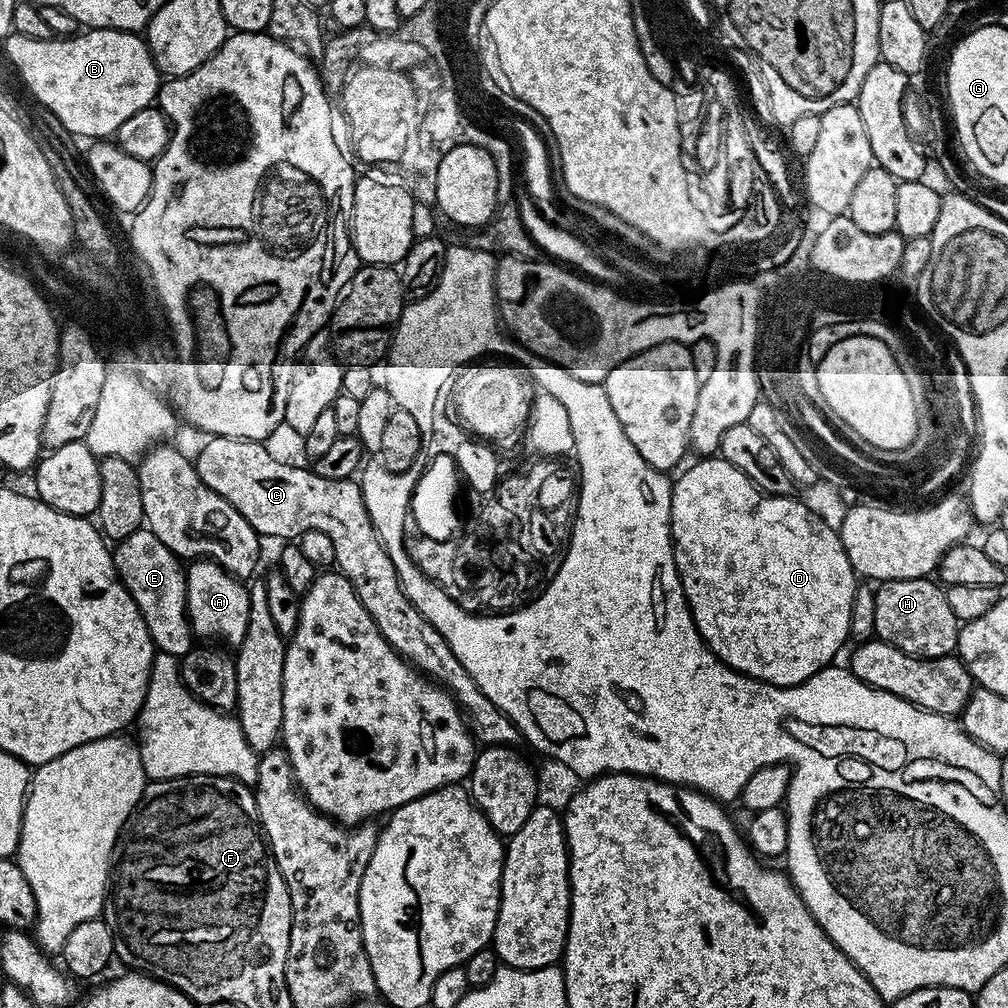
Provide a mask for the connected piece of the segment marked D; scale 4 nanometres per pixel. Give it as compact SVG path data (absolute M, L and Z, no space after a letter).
M700 458L693 468L688 468L680 477L675 477L672 485L672 557L676 563L676 573L680 576L680 585L692 611L692 617L700 636L723 664L736 672L743 672L765 684L776 684L779 688L788 688L809 680L815 672L829 667L840 652L840 647L850 636L850 610L854 594L858 587L856 571L852 569L846 550L840 541L837 529L826 526L818 515L807 508L803 499L792 496L770 496L761 492L756 484L742 470L721 458Z

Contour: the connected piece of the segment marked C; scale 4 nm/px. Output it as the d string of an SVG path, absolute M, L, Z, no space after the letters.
M214 436L205 439L205 444L201 446L200 453L194 456L196 473L214 494L222 494L246 522L260 535L278 535L286 542L295 541L303 532L310 530L322 530L322 534L330 537L330 542L334 542L334 554L338 571L354 586L354 594L358 594L358 602L366 606L366 614L374 618L374 626L390 642L390 646L400 655L403 660L407 660L417 672L423 674L427 679L445 687L456 699L456 707L460 709L467 725L468 731L481 745L491 746L493 744L503 744L505 746L516 746L521 743L522 737L512 719L502 710L498 710L495 699L486 694L470 678L468 671L458 662L454 654L452 644L435 628L433 621L420 613L410 602L410 598L404 593L404 587L400 581L398 570L390 558L390 554L380 541L380 535L376 532L376 527L372 524L370 514L366 510L364 495L359 483L355 479L335 480L334 478L322 478L311 467L299 468L296 464L287 464L284 460L279 460L267 447L267 443L258 440L243 440L233 436Z

